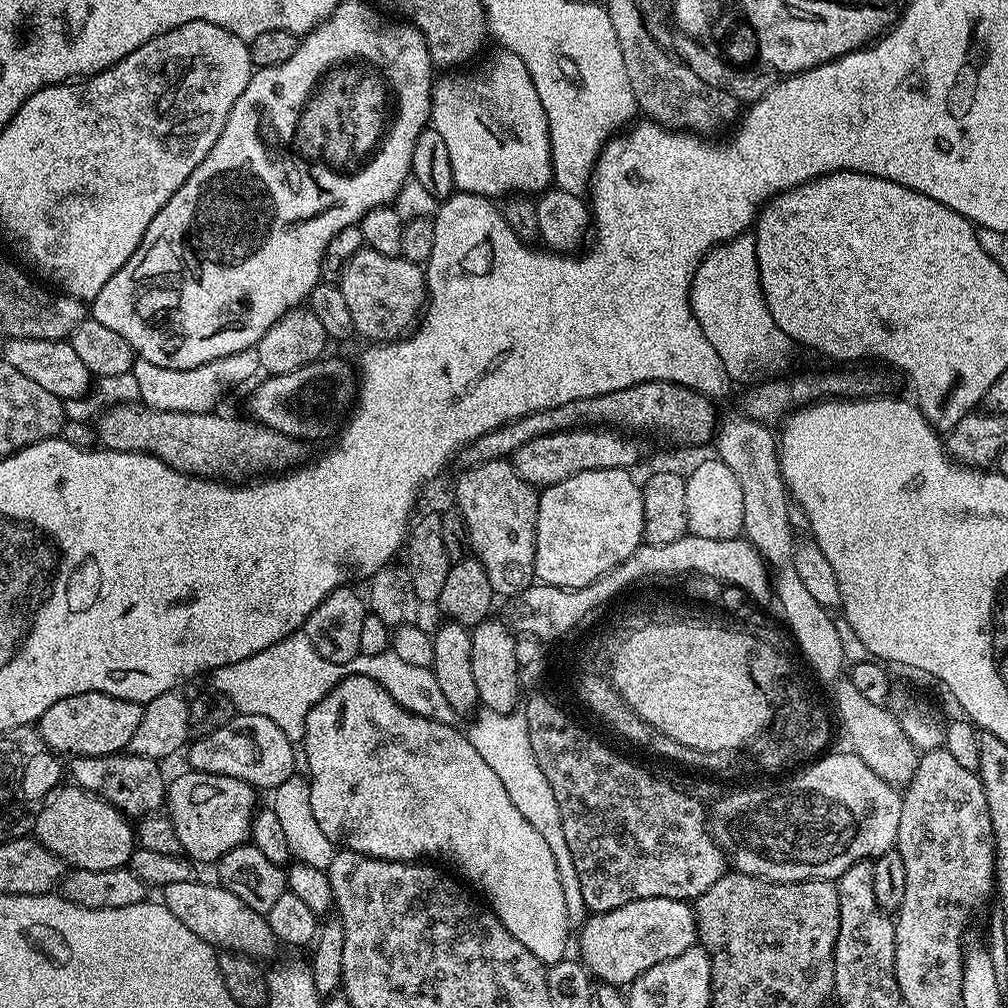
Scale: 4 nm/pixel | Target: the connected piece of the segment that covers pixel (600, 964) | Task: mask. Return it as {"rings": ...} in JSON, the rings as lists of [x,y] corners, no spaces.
{"rings":[[[664,897],[638,899],[606,913],[593,913],[579,932],[581,963],[597,981],[617,988],[627,987],[648,968],[674,959],[698,940],[693,907],[687,901]]]}

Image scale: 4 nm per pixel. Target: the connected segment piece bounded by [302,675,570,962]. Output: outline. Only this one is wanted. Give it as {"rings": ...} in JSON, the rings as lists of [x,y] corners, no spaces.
{"rings":[[[347,675],[338,682],[338,686],[334,686],[334,690],[330,690],[330,694],[326,694],[326,698],[322,698],[322,702],[318,702],[310,710],[304,727],[302,747],[304,747],[304,752],[302,748],[303,763],[304,760],[308,763],[306,776],[309,780],[310,807],[314,812],[314,818],[317,819],[319,829],[326,834],[326,838],[332,844],[349,852],[366,854],[383,860],[416,862],[421,858],[432,858],[428,856],[449,856],[453,866],[457,868],[455,871],[477,893],[484,892],[483,899],[490,905],[493,914],[502,922],[502,926],[506,926],[506,930],[510,930],[510,934],[514,934],[514,938],[518,938],[518,942],[522,942],[522,946],[526,946],[526,950],[530,950],[530,954],[534,954],[539,960],[545,962],[565,959],[567,952],[564,951],[568,948],[570,921],[554,854],[550,854],[550,846],[546,846],[546,838],[542,838],[542,834],[538,834],[538,830],[534,830],[534,826],[530,826],[530,822],[522,818],[518,806],[510,802],[510,794],[506,794],[506,786],[502,786],[502,778],[498,778],[498,774],[494,774],[494,770],[486,766],[486,758],[482,758],[482,754],[474,750],[474,746],[461,729],[459,732],[452,724],[443,724],[437,720],[422,718],[418,714],[407,712],[402,706],[398,706],[398,702],[394,702],[394,698],[390,698],[390,694],[386,694],[386,690],[378,682],[365,676]]]}

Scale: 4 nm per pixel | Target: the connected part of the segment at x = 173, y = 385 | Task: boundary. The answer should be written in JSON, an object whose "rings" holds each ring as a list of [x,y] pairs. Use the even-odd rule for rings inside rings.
{"rings":[[[247,347],[232,355],[224,355],[222,358],[202,366],[187,368],[186,370],[174,370],[170,367],[157,366],[154,362],[137,357],[132,364],[131,372],[138,383],[139,401],[150,409],[170,410],[171,412],[200,413],[211,411],[211,408],[222,388],[222,385],[238,384],[246,382],[261,373],[256,347]]]}

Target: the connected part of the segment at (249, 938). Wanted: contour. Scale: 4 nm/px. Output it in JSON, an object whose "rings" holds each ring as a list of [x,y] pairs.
{"rings":[[[199,879],[190,882],[170,882],[162,890],[162,902],[193,934],[198,934],[202,942],[211,944],[217,950],[225,952],[241,952],[244,956],[261,958],[272,956],[278,949],[278,941],[274,930],[270,930],[270,922],[265,913],[250,910],[238,894],[230,894],[230,890],[221,888],[219,883],[199,884]]]}

